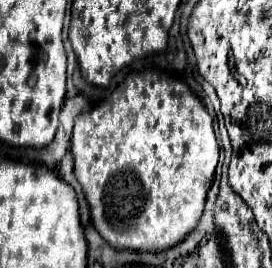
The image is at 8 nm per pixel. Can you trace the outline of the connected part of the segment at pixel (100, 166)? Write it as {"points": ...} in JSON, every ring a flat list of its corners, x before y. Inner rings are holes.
{"points":[[154,70,130,74,104,102,82,112,74,124,70,150,74,156,74,176,82,184,98,234,112,248,140,252,168,250,196,228,220,152,212,116,202,100,180,78]]}

